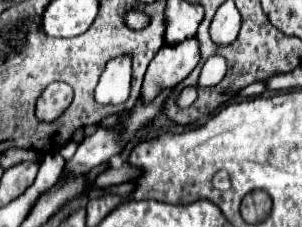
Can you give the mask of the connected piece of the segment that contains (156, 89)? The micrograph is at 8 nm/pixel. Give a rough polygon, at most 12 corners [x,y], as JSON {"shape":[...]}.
{"shape":[[197,39],[163,45],[141,87],[148,104],[199,63]]}

